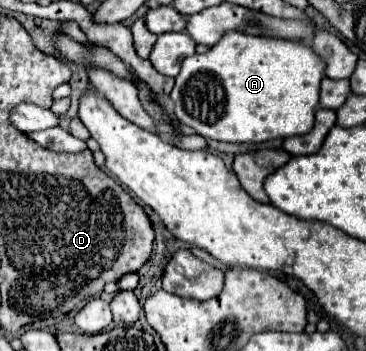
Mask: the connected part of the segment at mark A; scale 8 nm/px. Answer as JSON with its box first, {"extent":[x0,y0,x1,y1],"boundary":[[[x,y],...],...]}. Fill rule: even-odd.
{"extent":[171,32,325,142],"boundary":[[[229,32],[217,46],[205,54],[195,54],[181,62],[181,72],[175,78],[171,100],[175,118],[193,128],[205,140],[219,142],[265,142],[269,138],[287,138],[305,134],[313,128],[315,110],[319,104],[319,84],[325,76],[325,66],[301,42],[281,42],[279,38],[247,36]]]}

